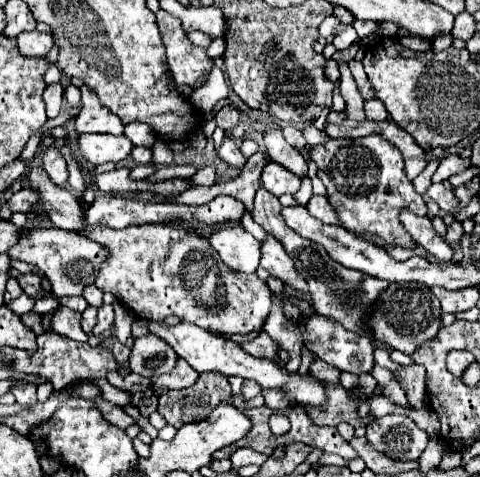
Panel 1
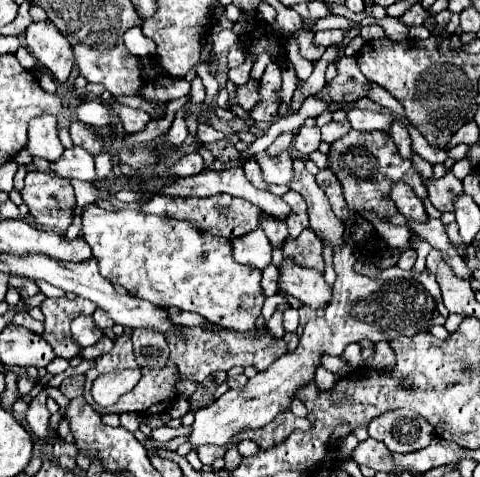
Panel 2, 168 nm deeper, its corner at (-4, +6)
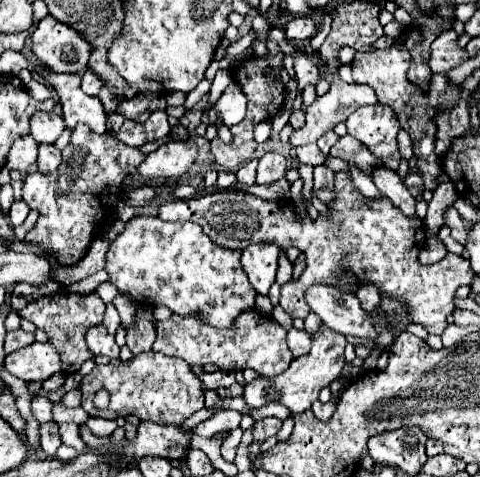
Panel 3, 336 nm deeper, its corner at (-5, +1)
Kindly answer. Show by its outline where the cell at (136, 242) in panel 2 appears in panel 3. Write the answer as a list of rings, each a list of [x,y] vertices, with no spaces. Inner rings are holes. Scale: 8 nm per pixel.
[[[137,215],[131,217],[125,223],[125,229],[109,243],[109,251],[105,255],[105,271],[109,273],[109,281],[121,293],[135,299],[135,303],[141,307],[165,305],[175,315],[201,317],[207,325],[227,329],[233,327],[235,319],[241,313],[255,309],[257,293],[251,289],[251,283],[241,269],[239,257],[241,251],[215,245],[195,223],[169,223],[151,215]]]

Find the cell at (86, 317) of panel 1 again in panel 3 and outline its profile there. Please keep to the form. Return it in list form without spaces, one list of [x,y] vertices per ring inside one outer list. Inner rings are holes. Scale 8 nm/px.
[[[107,303],[107,311],[105,311],[105,317],[103,317],[103,327],[111,333],[111,335],[115,335],[115,331],[119,329],[119,313],[117,313],[117,309],[115,309],[115,305],[113,303]]]

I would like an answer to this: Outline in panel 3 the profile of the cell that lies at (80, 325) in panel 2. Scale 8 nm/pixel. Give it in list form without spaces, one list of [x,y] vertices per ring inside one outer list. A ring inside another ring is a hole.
[[[101,325],[89,327],[89,331],[85,333],[85,341],[93,355],[107,355],[111,359],[119,357],[119,345],[115,343],[115,337],[109,335]]]

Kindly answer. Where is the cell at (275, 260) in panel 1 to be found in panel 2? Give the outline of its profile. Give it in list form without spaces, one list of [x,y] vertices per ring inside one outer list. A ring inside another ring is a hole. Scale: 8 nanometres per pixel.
[[[284,260],[280,270],[280,282],[288,294],[296,296],[314,310],[326,308],[326,304],[330,302],[332,286],[326,284],[324,274],[318,270],[300,268],[292,260]]]

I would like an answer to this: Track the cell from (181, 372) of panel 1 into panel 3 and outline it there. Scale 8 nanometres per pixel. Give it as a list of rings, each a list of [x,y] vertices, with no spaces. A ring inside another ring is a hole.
[[[247,311],[239,315],[239,321],[231,329],[215,329],[203,323],[199,317],[177,317],[171,315],[167,321],[157,321],[157,341],[153,351],[163,355],[173,355],[185,359],[189,365],[213,363],[221,371],[251,368],[259,375],[281,373],[293,359],[285,335],[287,331],[273,317],[259,317],[257,311]]]

